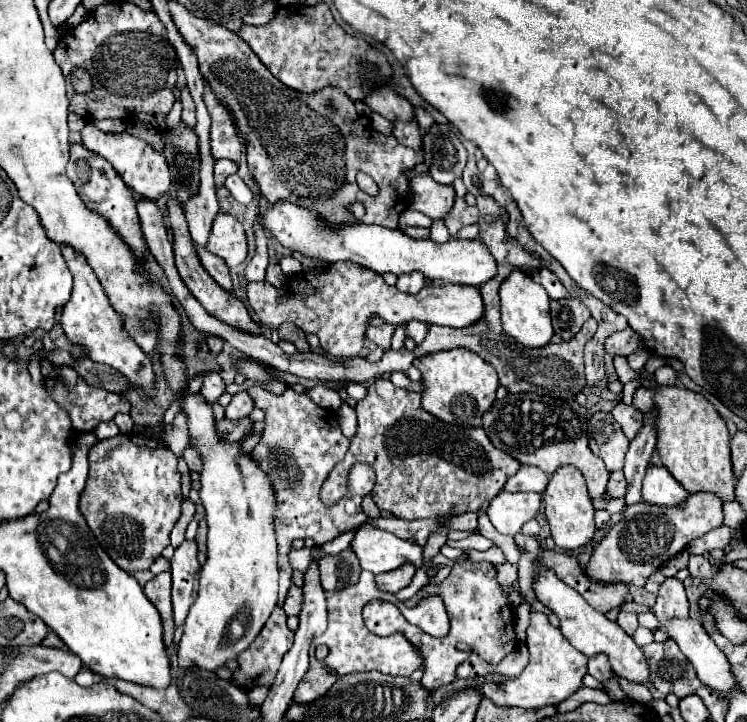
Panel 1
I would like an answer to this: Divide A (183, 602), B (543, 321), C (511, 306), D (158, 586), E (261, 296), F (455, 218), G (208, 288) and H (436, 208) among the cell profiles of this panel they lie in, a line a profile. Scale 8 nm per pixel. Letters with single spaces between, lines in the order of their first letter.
A
B C
D
E
F
G
H

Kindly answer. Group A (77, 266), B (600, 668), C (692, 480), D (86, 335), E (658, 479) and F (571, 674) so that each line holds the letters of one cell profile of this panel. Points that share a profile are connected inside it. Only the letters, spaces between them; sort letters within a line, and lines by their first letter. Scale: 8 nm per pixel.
A D
B
C
E
F

